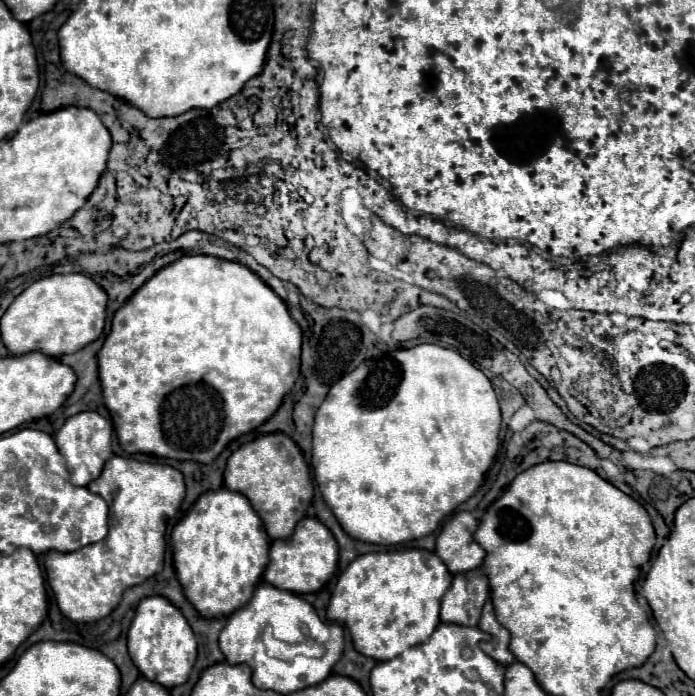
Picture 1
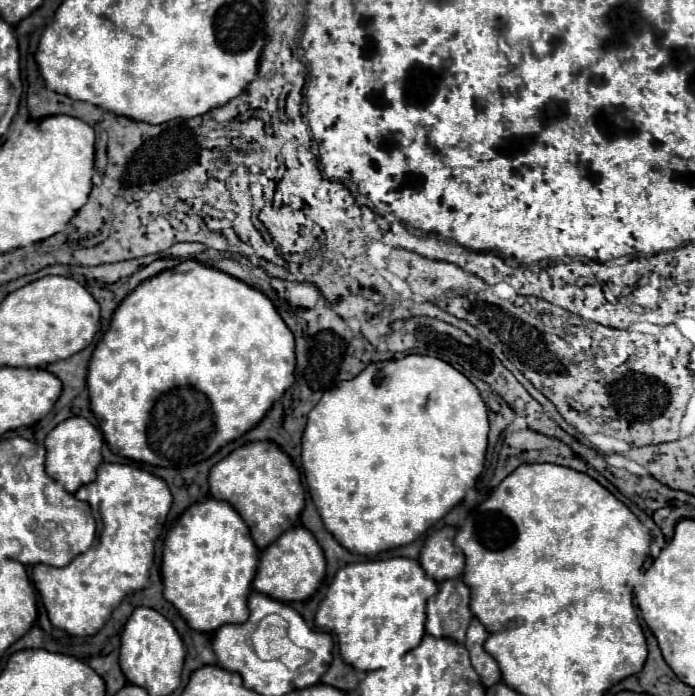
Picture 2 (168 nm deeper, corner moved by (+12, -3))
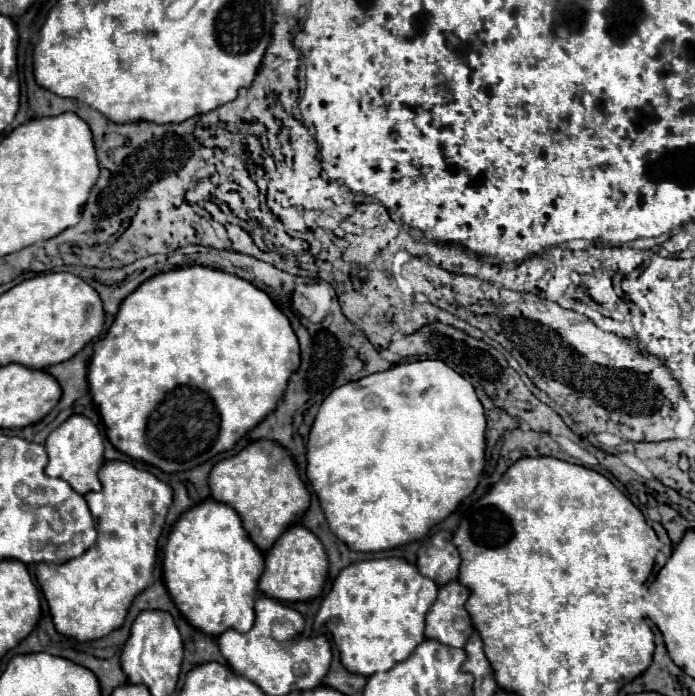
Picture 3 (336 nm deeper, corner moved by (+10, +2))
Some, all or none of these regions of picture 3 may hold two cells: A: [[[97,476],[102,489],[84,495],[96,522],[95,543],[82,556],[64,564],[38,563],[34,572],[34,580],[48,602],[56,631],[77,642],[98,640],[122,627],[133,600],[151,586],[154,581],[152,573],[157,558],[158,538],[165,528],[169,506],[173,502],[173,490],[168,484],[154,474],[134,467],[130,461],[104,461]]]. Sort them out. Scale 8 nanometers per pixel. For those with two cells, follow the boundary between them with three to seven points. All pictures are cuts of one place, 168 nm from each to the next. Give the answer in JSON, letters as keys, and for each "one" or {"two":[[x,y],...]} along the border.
{"A":"one"}

